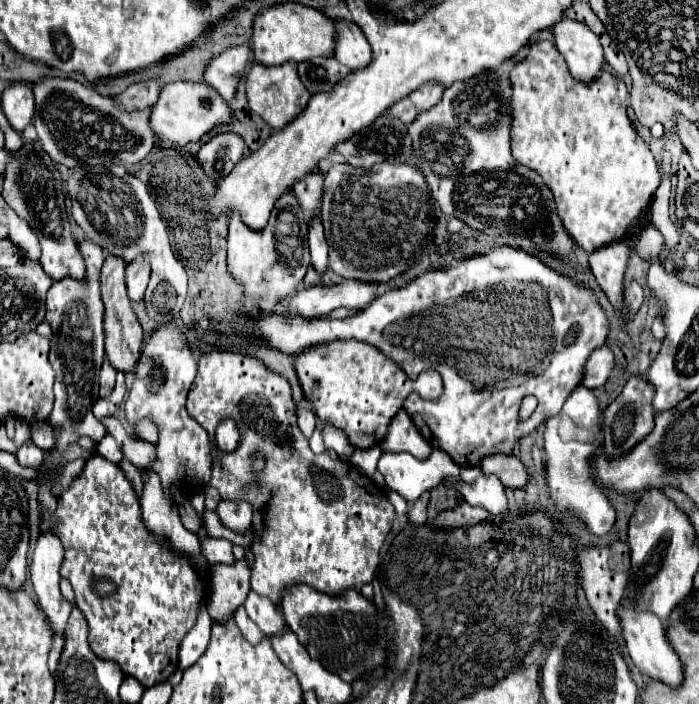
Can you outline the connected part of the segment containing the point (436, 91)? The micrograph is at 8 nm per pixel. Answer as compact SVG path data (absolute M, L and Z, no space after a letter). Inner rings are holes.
M429 82L429 84L423 84L419 90L415 90L413 94L409 94L407 98L417 106L419 112L425 112L431 106L435 106L441 100L441 96L443 96L443 86Z

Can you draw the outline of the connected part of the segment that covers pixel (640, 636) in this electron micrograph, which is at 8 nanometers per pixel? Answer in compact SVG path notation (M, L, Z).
M623 602L619 606L619 618L623 624L623 638L625 638L625 648L627 654L631 656L633 664L653 682L661 682L669 688L679 688L681 680L683 680L683 666L679 660L679 654L673 650L673 646L669 644L663 624L659 622L659 618L655 614L649 612L635 612L633 606L629 606L629 602Z

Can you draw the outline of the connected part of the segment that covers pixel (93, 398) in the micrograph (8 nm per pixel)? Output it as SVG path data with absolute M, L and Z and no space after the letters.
M89 240L79 242L81 256L85 260L87 278L75 280L75 278L61 278L51 284L47 292L47 314L45 320L51 326L53 338L51 338L51 352L49 362L55 370L55 406L53 412L47 418L47 424L53 428L55 434L55 450L47 452L47 460L43 464L45 478L39 486L39 508L55 510L57 498L51 494L51 488L55 482L61 480L61 466L63 466L63 454L69 444L77 444L79 438L89 436L93 440L101 440L108 433L107 428L93 416L93 406L97 402L99 392L99 370L105 358L105 330L103 330L103 316L105 308L101 302L101 266L105 262L105 254L101 246Z

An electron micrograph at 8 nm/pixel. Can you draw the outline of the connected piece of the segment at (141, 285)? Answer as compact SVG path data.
M137 258L127 266L127 290L131 300L141 300L149 282L149 260Z

